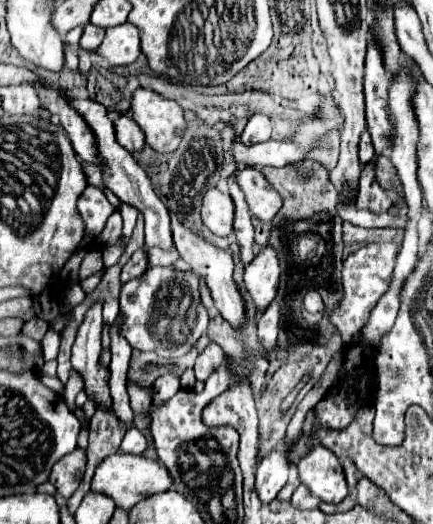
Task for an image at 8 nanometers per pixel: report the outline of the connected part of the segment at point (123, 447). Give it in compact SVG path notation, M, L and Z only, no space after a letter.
M136 427L128 429L122 443L120 443L120 451L122 453L134 453L134 455L140 455L142 451L146 449L146 439L142 435L142 431L138 431Z

